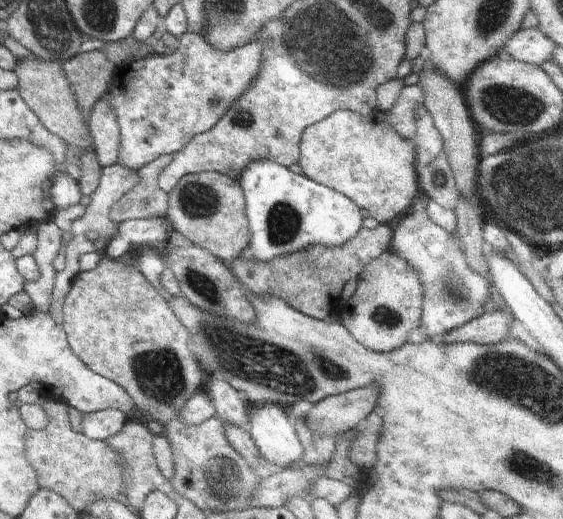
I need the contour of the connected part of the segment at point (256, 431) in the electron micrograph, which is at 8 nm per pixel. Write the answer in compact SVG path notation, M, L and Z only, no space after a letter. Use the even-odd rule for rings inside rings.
M278 404L250 406L246 427L263 459L281 470L301 462L304 452L295 428L287 420L288 411Z

